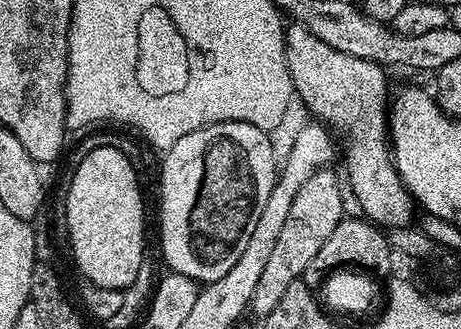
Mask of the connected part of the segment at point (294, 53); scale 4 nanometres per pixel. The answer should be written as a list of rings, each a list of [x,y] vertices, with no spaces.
[[[291,22],[285,33],[286,64],[295,96],[302,98],[315,120],[330,129],[338,126],[346,138],[346,175],[350,178],[354,199],[363,211],[359,212],[383,229],[407,226],[416,212],[416,200],[396,169],[388,138],[388,104],[392,95],[386,92],[387,72],[379,64],[348,57],[340,49],[324,45],[320,37],[312,37],[298,23]]]

